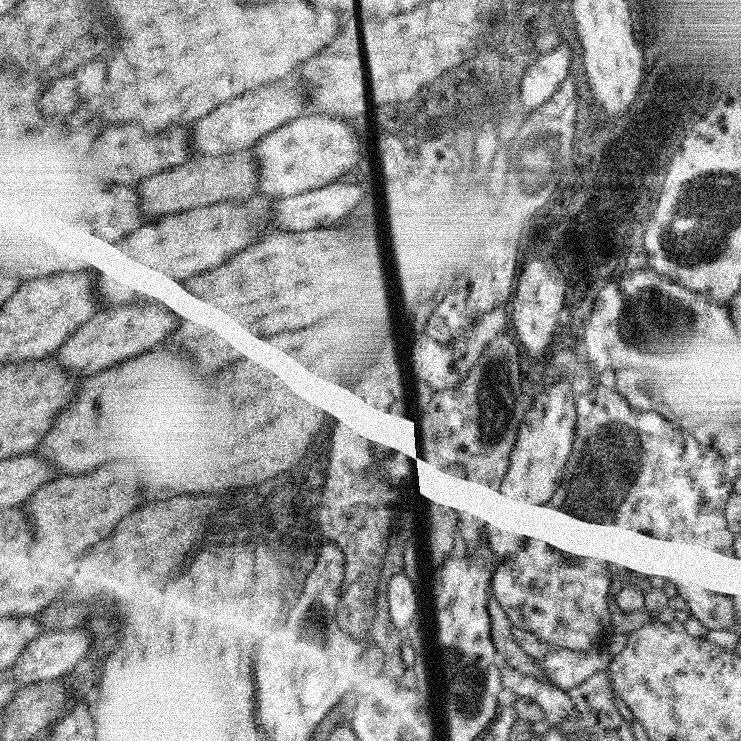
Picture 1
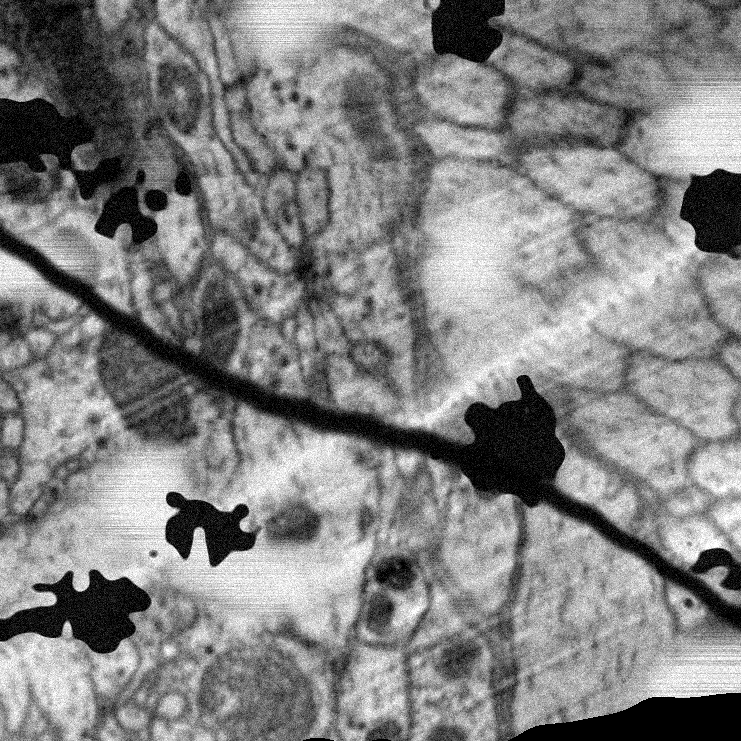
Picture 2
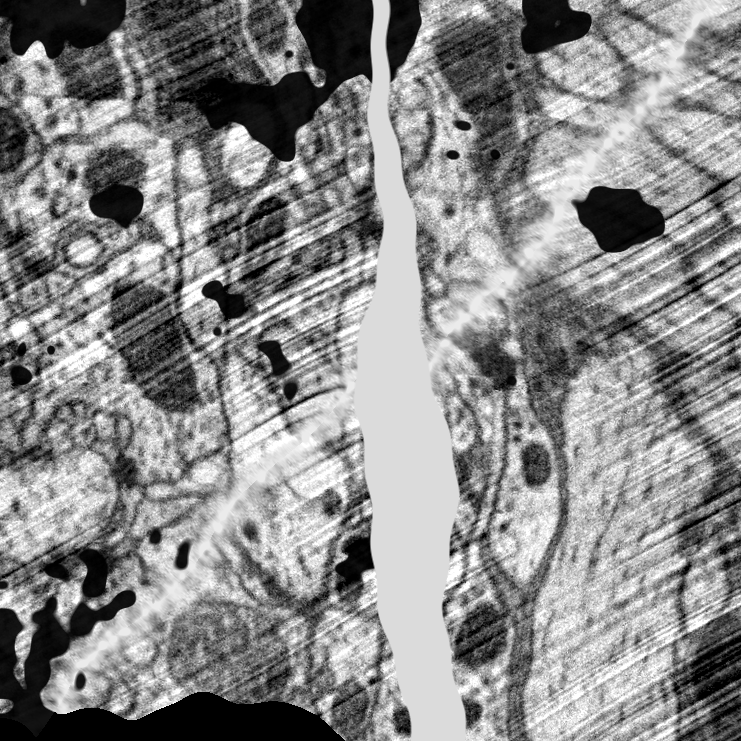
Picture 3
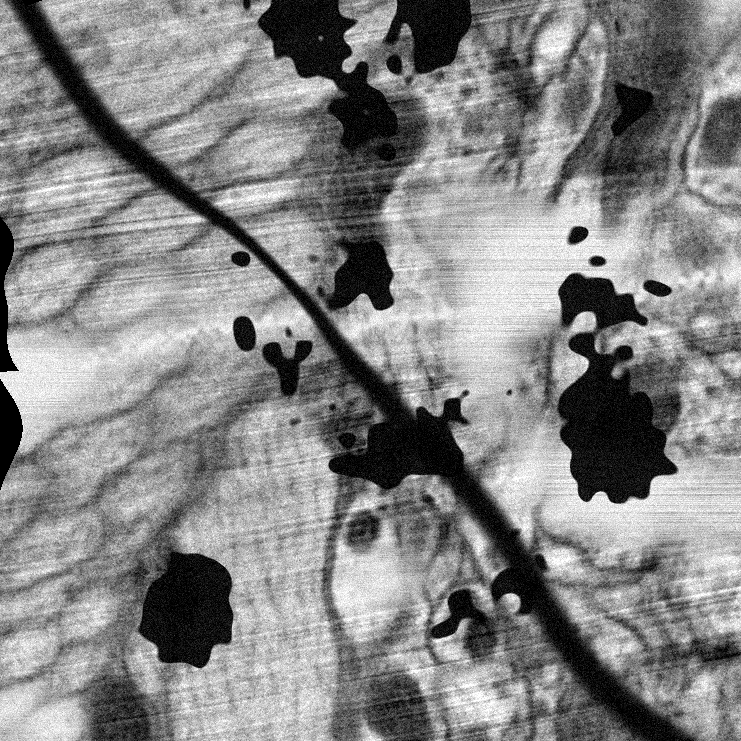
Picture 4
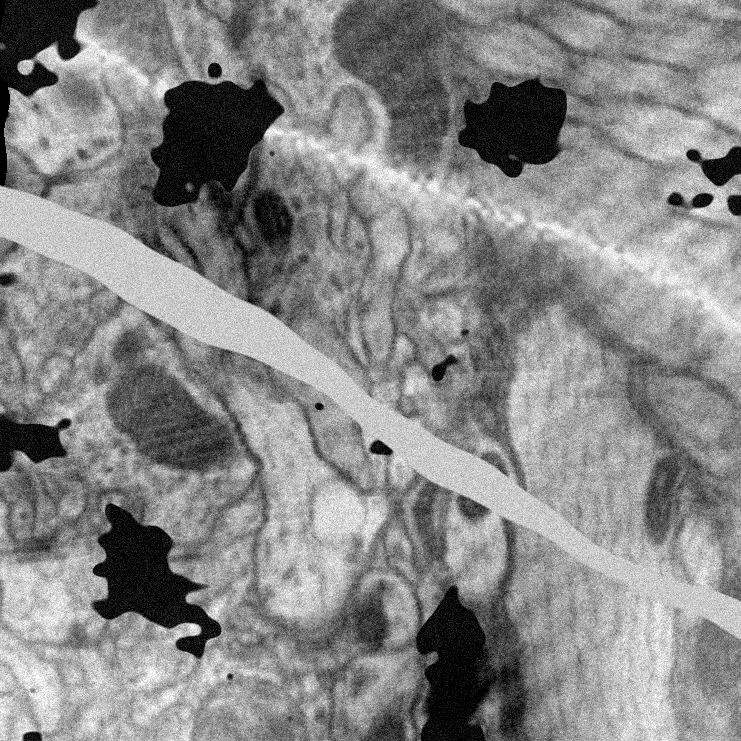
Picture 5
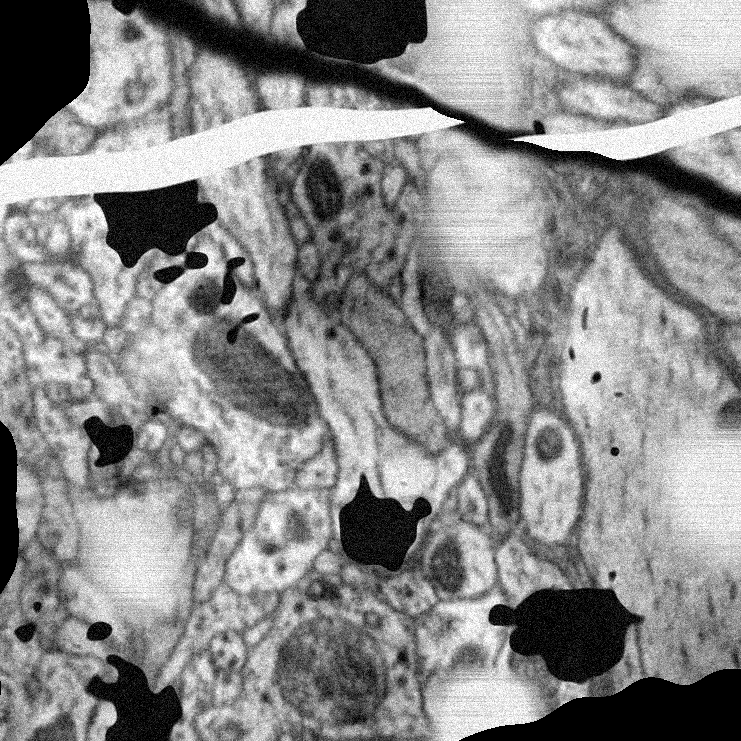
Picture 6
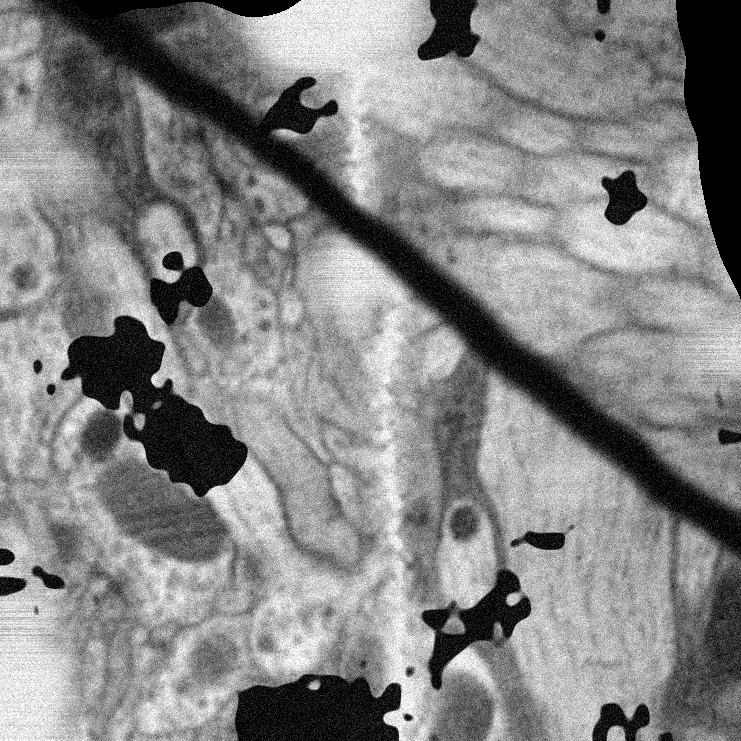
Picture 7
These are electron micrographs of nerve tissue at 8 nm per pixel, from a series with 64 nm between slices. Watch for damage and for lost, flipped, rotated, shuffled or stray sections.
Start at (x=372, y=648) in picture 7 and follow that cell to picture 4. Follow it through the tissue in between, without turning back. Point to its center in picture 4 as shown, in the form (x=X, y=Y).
(x=464, y=627)

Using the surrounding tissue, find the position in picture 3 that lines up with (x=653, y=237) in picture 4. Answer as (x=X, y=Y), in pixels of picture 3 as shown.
(x=163, y=163)

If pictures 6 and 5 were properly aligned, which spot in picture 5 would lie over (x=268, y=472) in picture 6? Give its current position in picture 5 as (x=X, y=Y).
(x=195, y=523)

